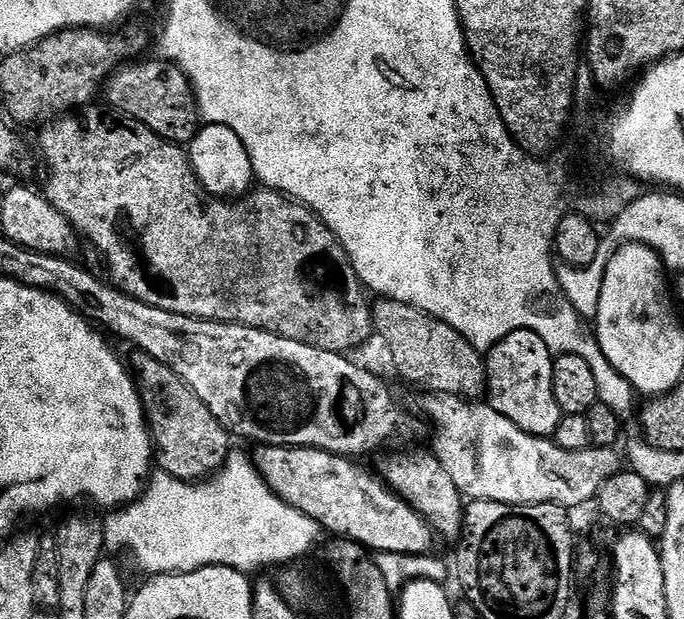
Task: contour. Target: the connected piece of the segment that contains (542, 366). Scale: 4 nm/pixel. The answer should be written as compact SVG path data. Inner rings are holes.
M521 330L511 332L506 338L495 341L491 345L490 351L486 356L486 368L488 364L488 400L491 411L497 416L504 416L505 419L512 421L517 428L525 430L531 429L533 426L539 425L537 415L536 394L538 388L539 377L545 374L545 371L550 367L550 348L547 343L544 344L535 336L535 331Z

